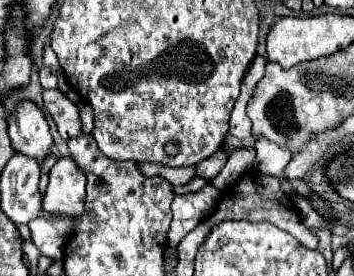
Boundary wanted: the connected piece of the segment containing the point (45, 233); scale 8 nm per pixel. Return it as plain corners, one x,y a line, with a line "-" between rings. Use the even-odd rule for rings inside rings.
37,217
29,223
31,239
35,247
41,251
41,255
47,255
51,259
63,259
63,247
71,233
69,221
49,221
45,217

